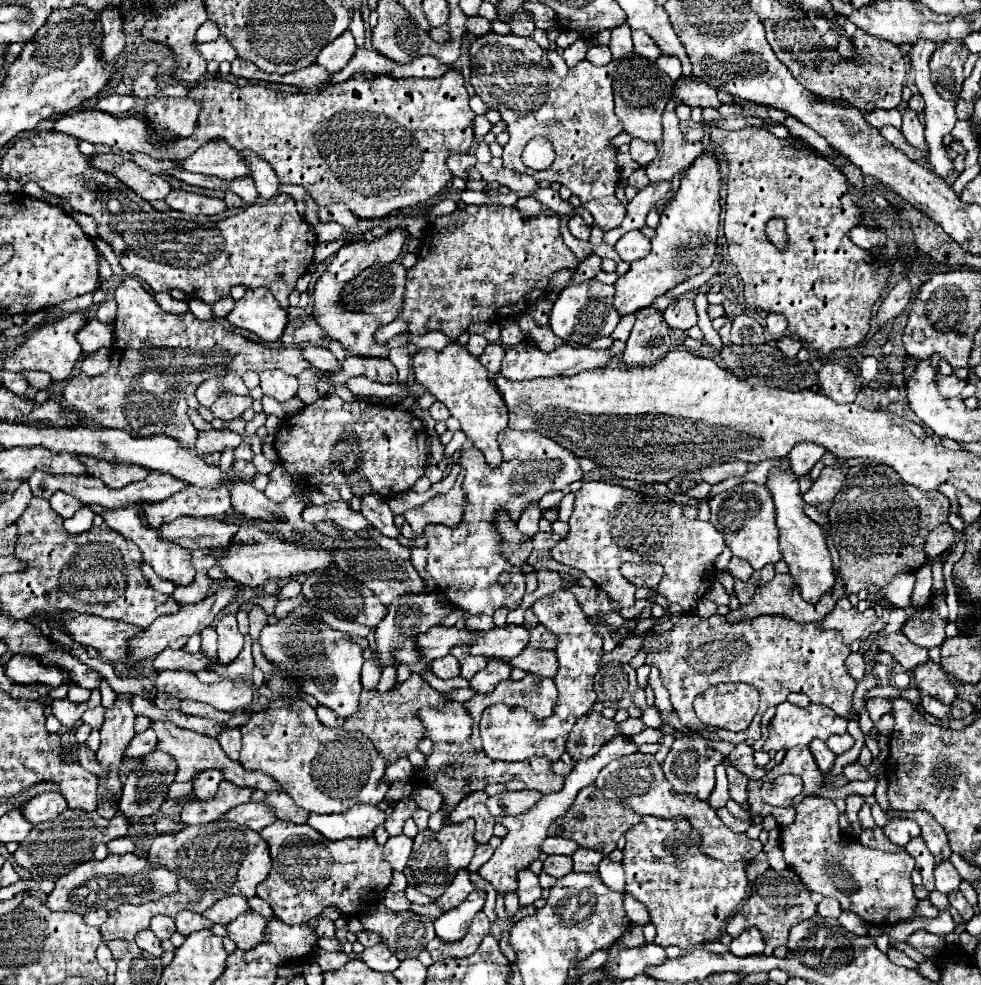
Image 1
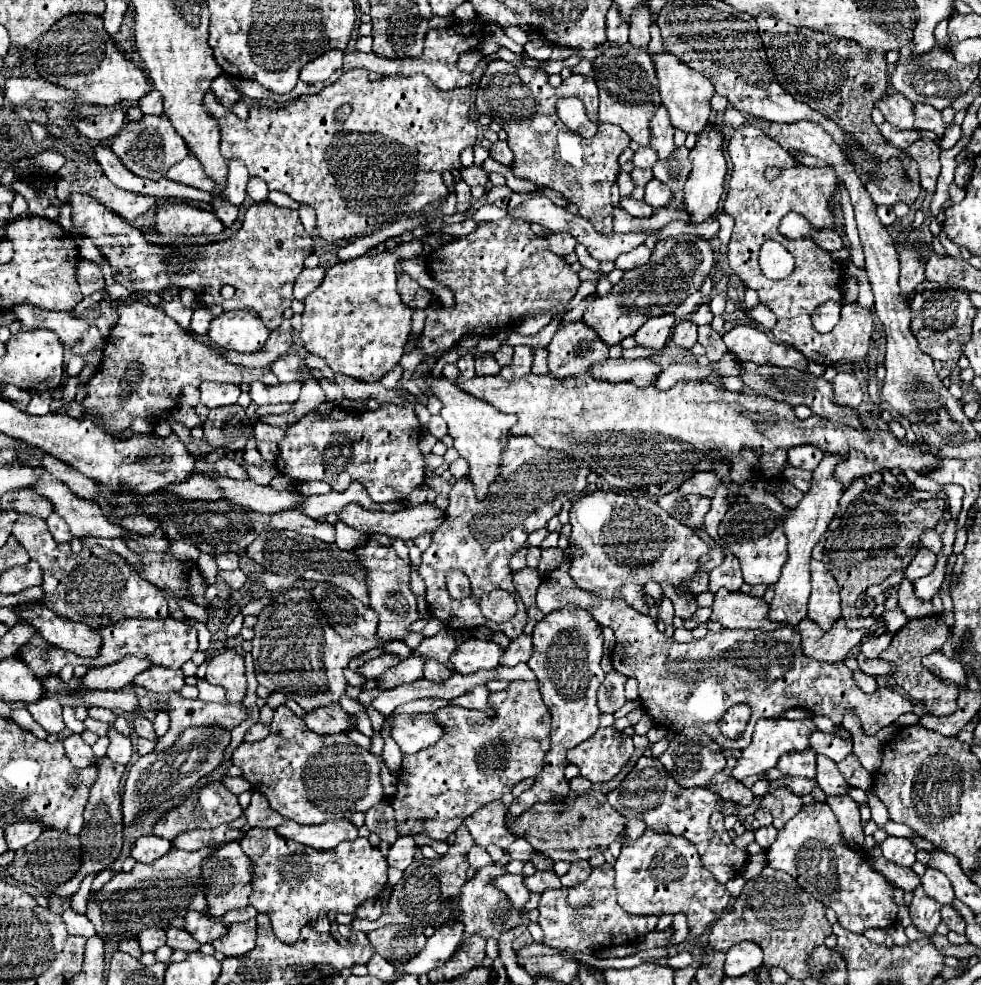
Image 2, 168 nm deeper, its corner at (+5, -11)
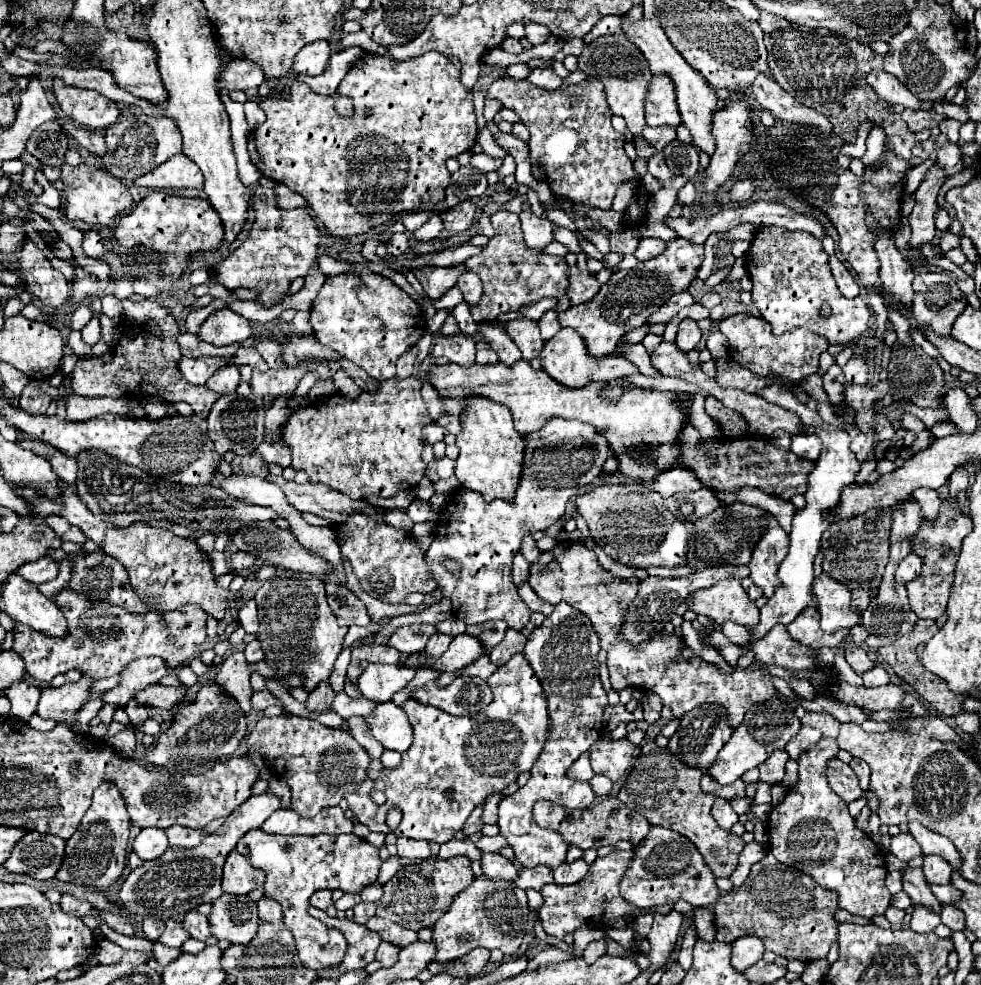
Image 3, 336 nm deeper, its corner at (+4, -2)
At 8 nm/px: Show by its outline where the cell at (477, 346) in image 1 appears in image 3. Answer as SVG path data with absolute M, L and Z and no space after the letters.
M453 334L453 336L443 336L435 342L433 346L433 356L445 356L449 362L459 364L459 366L471 366L475 364L475 336L465 336L465 334Z

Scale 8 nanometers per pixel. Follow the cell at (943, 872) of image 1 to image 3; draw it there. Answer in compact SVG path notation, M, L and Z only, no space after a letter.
M925 856L923 872L925 872L925 880L929 884L949 884L949 878L951 878L953 868L941 856Z

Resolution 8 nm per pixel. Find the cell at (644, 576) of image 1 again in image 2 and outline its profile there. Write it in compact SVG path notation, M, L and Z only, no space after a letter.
M570 559L552 571L538 587L536 605L546 615L564 605L580 605L602 627L608 625L616 633L616 647L612 651L612 665L618 673L638 679L638 695L644 709L654 721L672 733L680 733L686 727L698 727L706 731L720 747L742 751L750 745L746 735L738 739L726 739L716 723L724 711L736 703L748 703L752 717L748 729L762 717L780 717L786 709L802 707L814 715L830 717L836 725L842 725L848 711L856 713L862 731L876 735L882 727L894 723L898 715L910 713L914 703L898 693L880 687L874 693L858 691L852 671L844 663L822 663L802 655L798 633L780 627L776 631L746 631L746 629L722 629L708 633L704 639L692 639L690 643L676 643L656 629L652 617L632 609L622 597L602 599L590 591L576 587L568 575Z

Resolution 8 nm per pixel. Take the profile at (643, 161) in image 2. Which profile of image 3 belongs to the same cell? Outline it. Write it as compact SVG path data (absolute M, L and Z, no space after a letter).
M645 126L643 128L643 138L661 152L669 142L673 142L677 138L677 128L675 126L659 126L659 128Z

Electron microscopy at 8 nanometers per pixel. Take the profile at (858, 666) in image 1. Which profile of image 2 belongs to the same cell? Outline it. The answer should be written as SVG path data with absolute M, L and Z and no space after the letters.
M854 671L854 681L856 681L856 685L864 691L864 693L874 693L876 691L876 679L874 677L870 677L870 675L866 675L866 673L862 673L862 671Z

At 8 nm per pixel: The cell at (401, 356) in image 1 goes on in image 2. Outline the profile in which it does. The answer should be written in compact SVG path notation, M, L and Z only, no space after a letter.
M416 349L410 351L410 353L406 353L406 355L400 359L400 367L406 369L406 371L414 371L420 363L422 363L422 353L416 351Z

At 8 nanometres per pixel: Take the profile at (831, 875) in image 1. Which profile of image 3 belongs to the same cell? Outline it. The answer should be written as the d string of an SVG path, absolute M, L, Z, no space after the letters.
M821 738L819 744L815 744L811 750L805 750L799 756L799 782L785 792L785 798L777 806L773 806L769 814L769 852L787 866L799 866L799 870L811 874L827 890L835 890L839 894L839 906L843 906L843 910L865 918L873 918L875 914L885 914L885 910L891 904L891 892L885 886L885 856L881 848L863 830L855 826L855 820L847 812L847 804L829 788L827 764L829 760L837 758L837 752L837 740Z

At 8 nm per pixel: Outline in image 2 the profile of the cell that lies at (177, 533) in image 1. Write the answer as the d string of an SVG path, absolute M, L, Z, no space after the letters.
M226 551L226 553L216 553L214 561L220 569L236 569L238 567L238 553Z

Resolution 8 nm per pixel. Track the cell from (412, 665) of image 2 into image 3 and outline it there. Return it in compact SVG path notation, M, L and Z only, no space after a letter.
M369 664L359 676L359 690L363 698L383 704L389 702L391 696L403 690L415 676L413 668L397 666L397 664Z

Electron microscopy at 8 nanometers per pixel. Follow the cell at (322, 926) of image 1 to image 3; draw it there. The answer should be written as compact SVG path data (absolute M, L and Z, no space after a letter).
M319 890L311 896L311 906L317 906L321 910L327 910L327 906L331 904L331 890Z

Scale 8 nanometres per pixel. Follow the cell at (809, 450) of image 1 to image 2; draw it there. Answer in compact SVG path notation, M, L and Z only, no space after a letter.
M792 447L788 451L788 465L814 471L814 467L818 467L822 457L824 453L818 447Z

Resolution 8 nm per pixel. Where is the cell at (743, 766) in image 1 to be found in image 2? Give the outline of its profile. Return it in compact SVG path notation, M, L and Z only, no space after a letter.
M728 757L726 767L718 771L718 775L714 775L714 779L710 781L710 791L718 793L726 801L734 801L748 807L750 803L754 803L754 793L752 789L744 787L738 779L730 779L730 767L734 767L734 757Z

